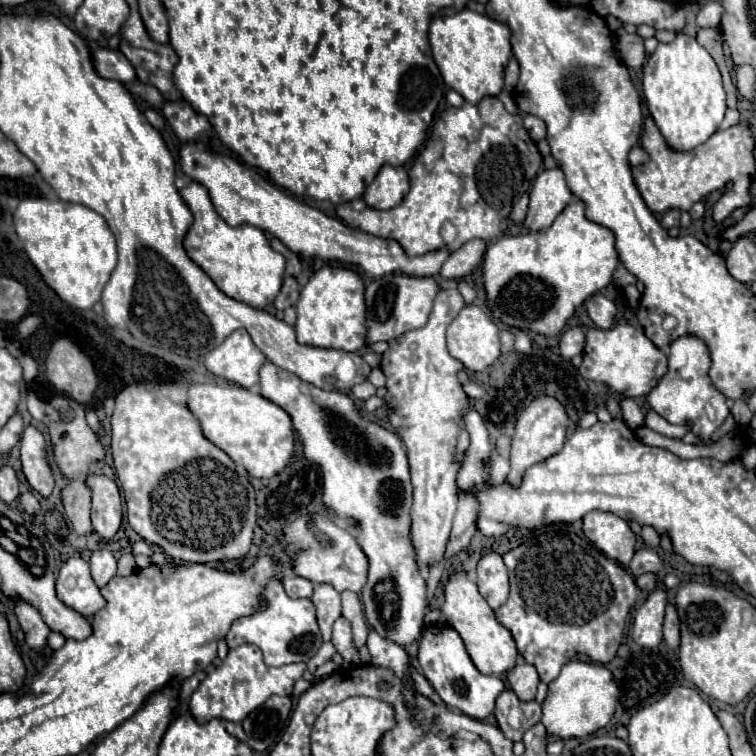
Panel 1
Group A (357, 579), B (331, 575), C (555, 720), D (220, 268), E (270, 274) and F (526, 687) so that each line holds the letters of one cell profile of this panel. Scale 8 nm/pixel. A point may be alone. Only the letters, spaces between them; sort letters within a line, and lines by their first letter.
A B
C
D E
F

